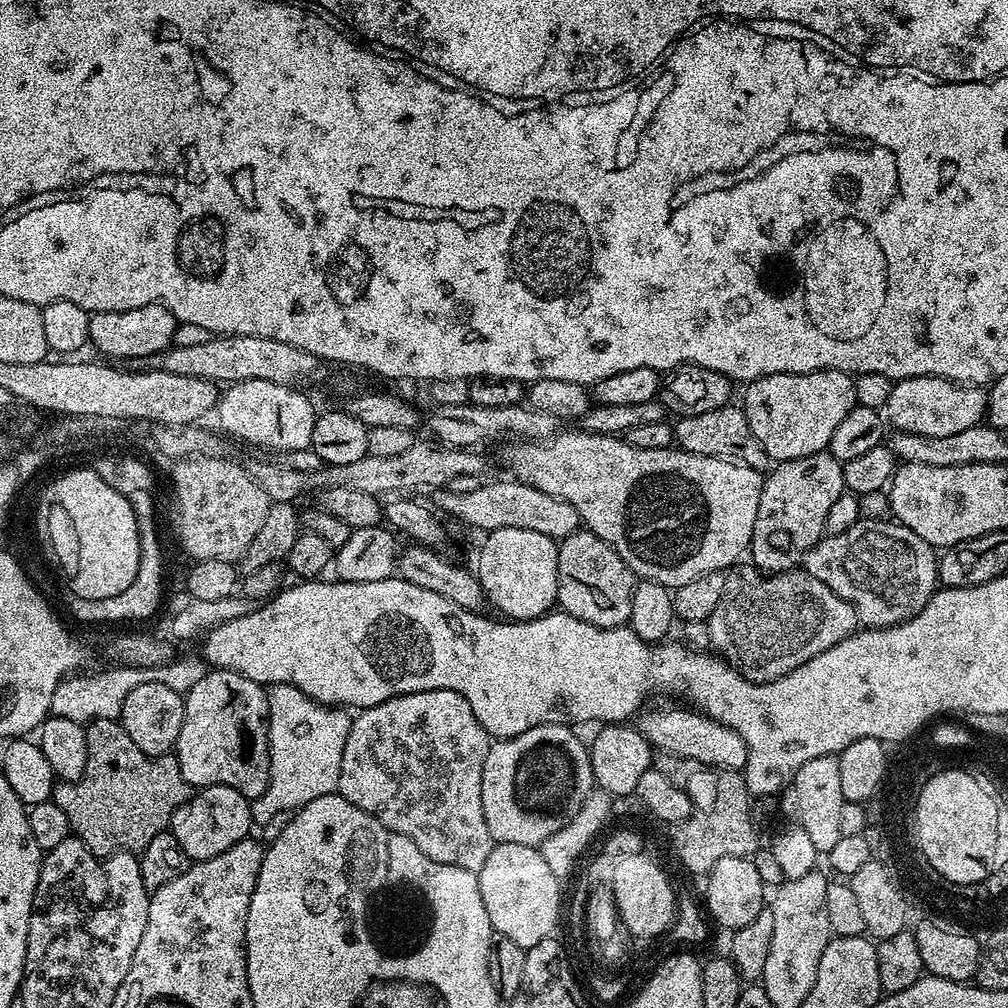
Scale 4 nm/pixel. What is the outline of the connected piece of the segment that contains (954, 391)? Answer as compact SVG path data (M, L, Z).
M919 376L893 383L886 420L897 432L946 438L946 434L959 434L961 430L970 430L975 424L981 423L987 410L988 398L983 387L957 384L956 381L941 376Z

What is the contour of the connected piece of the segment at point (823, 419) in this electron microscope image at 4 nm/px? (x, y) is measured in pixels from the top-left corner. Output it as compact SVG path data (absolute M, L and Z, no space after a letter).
M829 368L824 372L799 372L798 374L770 374L763 376L757 380L751 381L747 385L748 388L744 392L744 401L742 407L746 414L746 422L748 429L754 434L754 438L758 438L758 442L766 450L769 461L779 462L781 460L793 460L794 458L806 458L810 454L818 454L827 449L830 438L834 438L834 430L838 430L838 422L842 422L842 418L846 418L846 414L850 414L850 410L857 407L856 395L854 394L854 380L847 372L839 372L838 370L830 370Z

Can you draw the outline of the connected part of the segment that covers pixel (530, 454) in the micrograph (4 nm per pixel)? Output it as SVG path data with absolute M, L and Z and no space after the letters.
M560 430L543 442L525 440L503 446L504 460L512 464L511 475L515 479L542 490L542 494L570 502L578 510L583 527L609 544L640 580L653 580L675 590L707 572L731 569L737 563L735 560L749 551L754 518L758 518L758 498L762 498L764 485L764 476L750 466L690 454L678 446L642 450L630 446L619 435L603 436L579 430Z

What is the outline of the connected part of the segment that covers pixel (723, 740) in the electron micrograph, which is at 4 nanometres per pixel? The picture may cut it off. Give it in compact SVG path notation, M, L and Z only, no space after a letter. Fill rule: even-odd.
M674 708L670 712L641 711L638 716L640 733L657 753L677 756L680 760L702 762L711 768L743 769L748 757L746 742L742 742L734 730L722 726L716 720L695 710L687 711L682 708Z

